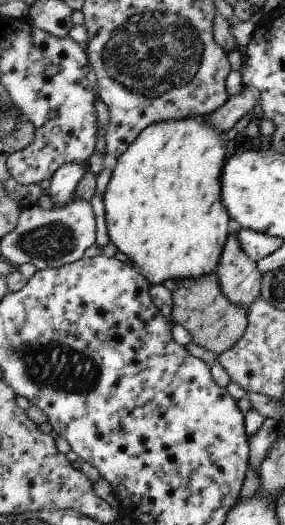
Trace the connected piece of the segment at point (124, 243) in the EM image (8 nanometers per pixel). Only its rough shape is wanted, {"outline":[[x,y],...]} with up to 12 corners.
{"outline":[[196,117],[147,127],[103,194],[148,282],[215,275],[226,148]]}

